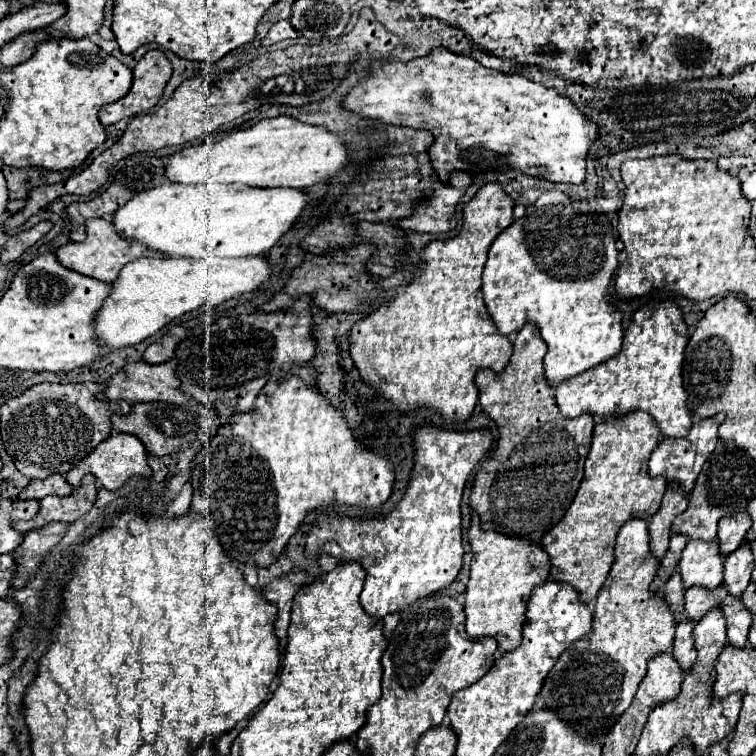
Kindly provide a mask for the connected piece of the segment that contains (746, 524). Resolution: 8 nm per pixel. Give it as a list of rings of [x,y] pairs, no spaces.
[[[746,510],[728,514],[720,520],[718,538],[720,538],[722,556],[728,556],[730,552],[734,552],[742,544],[742,540],[746,538],[746,532],[750,530],[750,526],[752,526],[752,520],[750,520],[750,514]]]

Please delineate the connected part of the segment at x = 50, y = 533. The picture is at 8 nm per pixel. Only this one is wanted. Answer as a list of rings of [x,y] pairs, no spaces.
[[[48,522],[40,530],[24,534],[22,544],[12,554],[16,562],[16,570],[10,580],[12,588],[22,588],[28,582],[28,576],[32,576],[38,564],[48,556],[48,548],[60,542],[66,528],[68,528],[66,522]]]

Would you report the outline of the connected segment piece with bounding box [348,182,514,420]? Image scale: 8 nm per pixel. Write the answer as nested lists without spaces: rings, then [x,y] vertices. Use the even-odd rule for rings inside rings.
[[[490,182],[480,188],[476,196],[464,206],[464,222],[460,234],[448,242],[428,242],[420,258],[422,266],[414,272],[412,280],[406,280],[404,286],[396,290],[396,296],[392,296],[392,300],[382,302],[380,308],[350,328],[350,352],[360,376],[364,382],[376,386],[386,400],[398,406],[398,410],[410,412],[418,406],[432,406],[444,414],[444,418],[466,420],[478,402],[478,388],[474,384],[476,372],[480,368],[502,372],[510,362],[512,340],[500,336],[494,320],[486,310],[482,298],[482,270],[490,244],[514,220],[512,208],[514,202],[502,186]]]

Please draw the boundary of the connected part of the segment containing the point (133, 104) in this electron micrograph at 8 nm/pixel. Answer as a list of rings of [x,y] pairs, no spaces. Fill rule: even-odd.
[[[150,50],[134,66],[134,84],[126,98],[112,102],[100,110],[100,122],[104,126],[116,124],[122,118],[132,118],[136,114],[150,112],[172,76],[172,64],[162,50]]]

